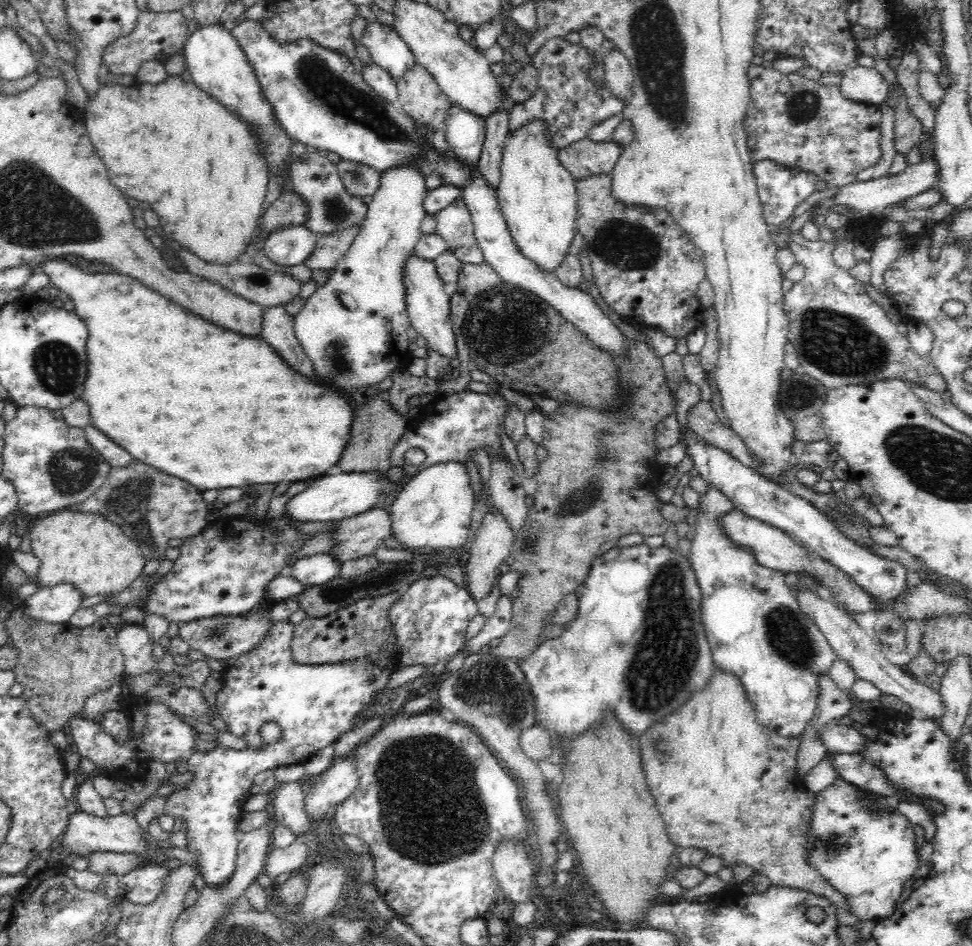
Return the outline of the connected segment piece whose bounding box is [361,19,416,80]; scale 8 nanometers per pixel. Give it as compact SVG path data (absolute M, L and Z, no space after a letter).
M375 19L367 22L363 32L361 44L368 50L373 62L388 72L392 79L398 80L416 64L410 48L402 41L402 38L393 27L377 22Z

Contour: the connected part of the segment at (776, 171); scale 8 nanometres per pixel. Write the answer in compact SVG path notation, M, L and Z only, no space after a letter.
M771 160L754 161L752 171L757 179L757 194L762 203L762 213L764 213L762 218L769 228L782 225L784 220L790 218L796 206L816 191L819 180L817 175L808 171L800 171L799 174L792 175L790 169Z

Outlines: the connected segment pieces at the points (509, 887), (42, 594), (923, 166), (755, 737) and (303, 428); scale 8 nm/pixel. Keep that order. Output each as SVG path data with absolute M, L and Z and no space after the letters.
M500 840L492 854L493 870L501 894L514 903L526 903L532 892L536 868L530 864L524 842Z
M60 583L39 587L36 594L24 600L21 608L28 621L68 624L68 619L80 608L82 600L82 593L72 583Z
M929 159L922 161L918 164L908 165L904 171L893 174L885 175L880 178L868 180L868 182L855 181L852 184L848 184L840 188L839 194L834 198L824 198L816 204L816 210L814 210L811 220L816 223L819 232L819 239L822 242L830 242L833 236L833 230L827 227L824 223L827 214L833 211L835 206L842 206L842 208L852 208L856 212L862 213L864 218L883 218L883 210L886 206L895 204L896 202L905 201L911 196L922 194L930 189L934 189L940 178L940 169L938 169L938 163L935 159Z
M714 669L701 691L691 694L677 711L667 714L639 736L639 745L648 790L656 801L666 834L677 848L704 849L707 855L722 858L726 867L748 865L754 873L768 877L773 885L804 890L826 898L834 905L839 926L859 929L860 921L850 915L846 898L826 883L818 875L818 870L806 861L809 851L805 849L805 842L817 794L806 789L796 776L800 736L781 737L776 731L758 723L738 676Z
M50 258L44 262L44 272L48 275L49 282L56 288L66 292L74 302L74 313L86 323L88 338L86 338L86 360L88 363L87 380L84 384L82 399L88 403L91 415L91 424L100 431L106 433L113 442L124 446L135 461L150 464L170 476L182 478L196 486L200 492L204 490L222 490L222 488L234 488L234 486L248 486L248 484L276 484L282 480L288 482L313 481L330 474L332 466L336 466L342 458L342 452L346 444L350 442L352 432L352 406L350 402L334 388L322 386L320 382L314 382L310 378L300 376L294 372L278 354L274 348L262 337L250 337L228 332L228 329L220 325L210 324L204 318L194 316L192 312L184 310L182 305L172 302L159 292L148 288L139 280L120 273L90 274L84 273L78 267L68 261L59 258Z

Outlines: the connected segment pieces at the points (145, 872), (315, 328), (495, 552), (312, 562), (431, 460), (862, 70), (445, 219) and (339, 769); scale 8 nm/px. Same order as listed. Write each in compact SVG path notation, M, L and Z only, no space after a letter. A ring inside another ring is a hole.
M143 865L119 878L118 899L132 905L147 906L157 900L168 878L170 865Z
M404 163L380 175L380 188L367 205L367 213L348 252L331 269L328 280L317 286L304 307L294 316L294 334L304 352L314 364L314 374L340 392L354 392L360 386L381 383L397 368L407 368L413 356L408 347L417 337L411 325L405 301L403 268L406 259L414 253L415 244L422 238L420 224L427 212L423 207L427 189L425 176L416 163Z
M494 506L494 510L487 511L478 532L472 540L472 545L469 551L470 558L463 565L464 576L466 580L466 590L470 593L470 597L474 601L482 600L493 591L497 579L500 574L498 573L498 566L504 563L506 557L510 554L511 548L514 544L515 536L512 528L506 518L500 513L500 509Z
M320 553L297 558L290 566L290 573L304 586L321 585L338 575L341 564L334 555Z
M468 390L450 394L450 396L434 395L433 403L428 408L421 408L420 417L412 419L401 440L396 444L391 455L390 466L400 466L405 472L404 479L410 480L422 469L440 462L460 462L467 464L474 452L486 447L490 458L502 458L504 454L499 437L499 427L504 426L504 416L510 404L500 394L488 395ZM410 448L419 448L426 455L421 466L406 464L405 454Z
M863 66L847 68L839 87L846 99L877 106L886 100L889 90L886 79L874 67Z
M461 196L432 216L437 224L435 232L446 241L448 252L463 263L485 262L475 237L471 214Z
M352 758L336 761L304 789L304 811L308 819L322 823L326 814L332 814L337 804L350 798L356 788L356 761Z

